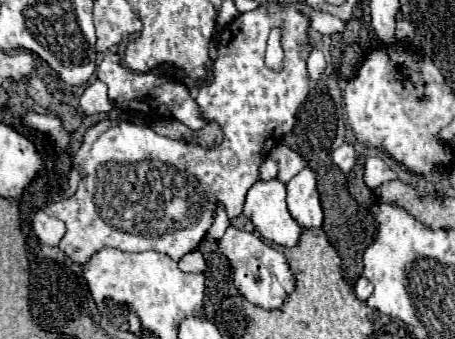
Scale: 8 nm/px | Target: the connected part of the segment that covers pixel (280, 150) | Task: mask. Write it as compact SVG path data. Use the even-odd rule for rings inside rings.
M284 144L274 146L270 150L268 158L272 158L278 164L278 176L276 176L276 180L280 180L282 184L286 184L292 176L296 176L306 166L302 156L298 152L294 152L292 148L284 146Z

